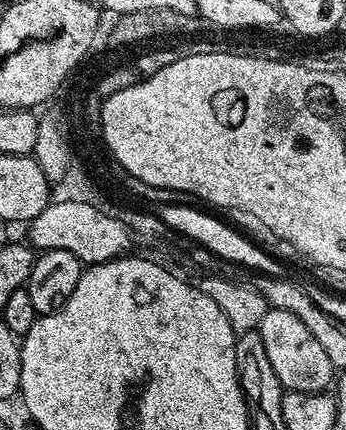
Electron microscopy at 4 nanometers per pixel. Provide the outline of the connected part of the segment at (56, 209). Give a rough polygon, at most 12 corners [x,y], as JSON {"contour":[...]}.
{"contour":[[51,201],[29,246],[107,263],[131,246],[124,223],[93,202]]}

